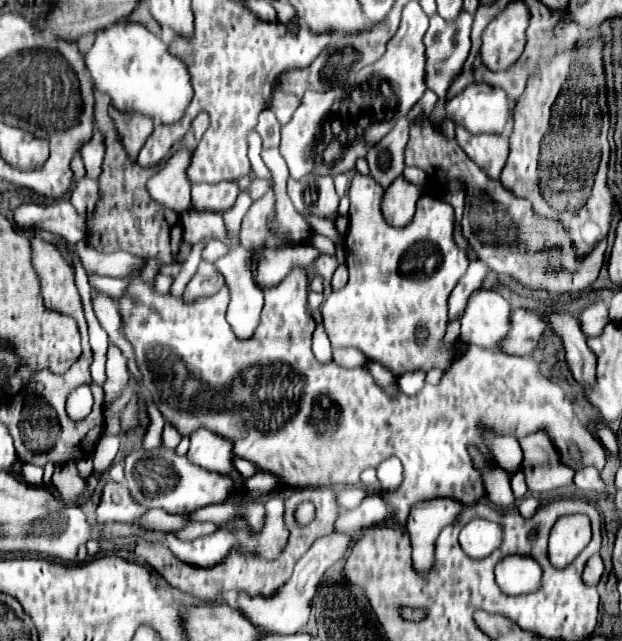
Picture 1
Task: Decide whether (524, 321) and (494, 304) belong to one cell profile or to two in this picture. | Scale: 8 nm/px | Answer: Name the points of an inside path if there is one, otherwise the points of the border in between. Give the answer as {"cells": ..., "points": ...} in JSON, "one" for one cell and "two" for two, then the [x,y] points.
{"cells":"two","points":[[498,351],[498,345],[502,344],[503,338],[506,338],[507,332],[510,330],[510,315],[514,308]]}

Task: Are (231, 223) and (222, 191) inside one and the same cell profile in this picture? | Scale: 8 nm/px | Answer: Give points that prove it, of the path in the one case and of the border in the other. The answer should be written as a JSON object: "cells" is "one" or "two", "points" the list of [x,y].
{"cells":"two","points":[[222,213],[233,207],[234,203],[236,202],[236,199],[238,198],[238,195],[243,191]]}

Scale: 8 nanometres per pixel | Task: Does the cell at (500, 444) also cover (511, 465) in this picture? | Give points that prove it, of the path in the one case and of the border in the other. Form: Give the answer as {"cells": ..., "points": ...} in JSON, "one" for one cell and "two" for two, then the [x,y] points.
{"cells":"one","points":[[508,454]]}

